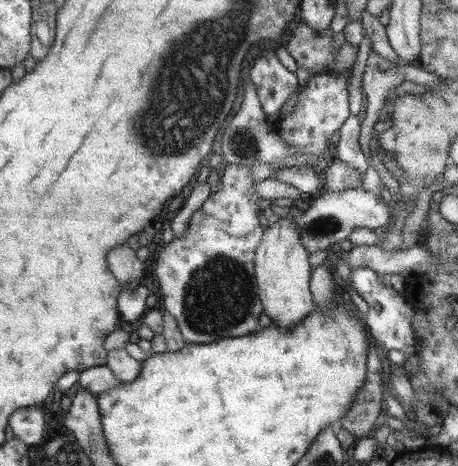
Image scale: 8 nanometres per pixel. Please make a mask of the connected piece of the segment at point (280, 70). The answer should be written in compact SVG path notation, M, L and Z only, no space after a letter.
M272 50L263 52L250 70L250 80L266 116L272 116L299 88L296 74L287 70Z

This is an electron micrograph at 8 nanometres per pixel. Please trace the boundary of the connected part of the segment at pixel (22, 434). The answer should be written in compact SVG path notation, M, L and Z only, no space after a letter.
M37 406L19 408L10 418L10 428L20 441L28 446L39 445L44 442L44 412Z

